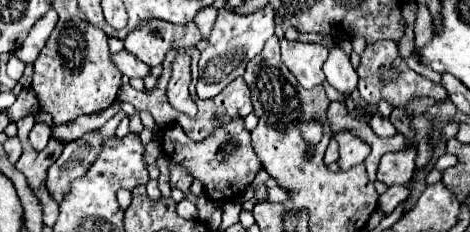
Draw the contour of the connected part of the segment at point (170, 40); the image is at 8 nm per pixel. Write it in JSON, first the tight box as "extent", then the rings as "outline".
{"extent":[123,20,201,66],"outline":[[[151,20],[149,24],[129,32],[123,42],[125,50],[135,54],[145,64],[159,66],[163,64],[165,54],[173,46],[177,48],[197,46],[201,42],[201,32],[195,24],[175,26],[175,24],[165,24],[163,20]]]}

